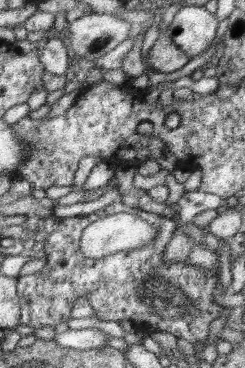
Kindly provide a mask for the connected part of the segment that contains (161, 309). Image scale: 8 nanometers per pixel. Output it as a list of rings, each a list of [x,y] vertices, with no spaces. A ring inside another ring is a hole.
[[[115,201],[105,209],[99,210],[94,214],[83,217],[72,217],[61,219],[57,230],[48,234],[45,242],[46,264],[39,271],[39,274],[33,273],[33,276],[18,277],[17,292],[21,299],[21,315],[19,315],[19,324],[29,326],[34,329],[41,327],[56,327],[71,319],[74,302],[78,298],[85,297],[91,308],[95,311],[97,319],[101,321],[115,321],[117,323],[130,321],[135,328],[140,328],[149,334],[155,332],[168,332],[177,339],[188,340],[194,345],[203,342],[209,336],[209,326],[221,316],[221,312],[227,308],[219,306],[214,300],[217,292],[224,293],[221,289],[218,274],[202,274],[197,267],[190,263],[178,263],[167,265],[163,263],[163,252],[165,246],[173,238],[177,226],[172,218],[159,216],[153,212],[144,212],[137,206],[128,204],[125,201]],[[125,212],[135,215],[151,224],[158,230],[154,241],[147,245],[147,248],[133,250],[130,252],[118,253],[107,256],[103,259],[88,258],[83,255],[79,248],[82,233],[89,224],[97,219],[109,215]]]

